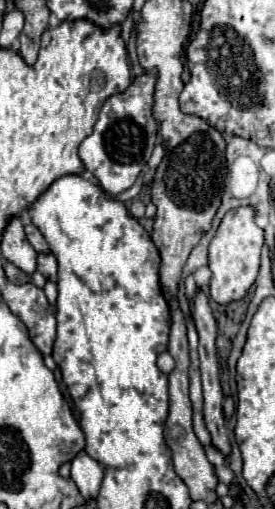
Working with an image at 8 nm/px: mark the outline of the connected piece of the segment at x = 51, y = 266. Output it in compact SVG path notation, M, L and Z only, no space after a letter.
M39 255L39 259L37 259L37 271L45 279L57 283L57 259L53 255Z

